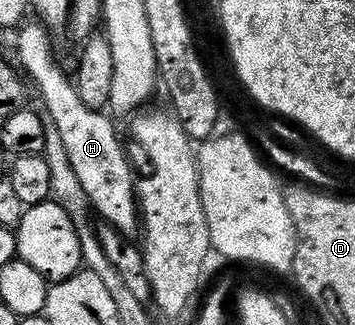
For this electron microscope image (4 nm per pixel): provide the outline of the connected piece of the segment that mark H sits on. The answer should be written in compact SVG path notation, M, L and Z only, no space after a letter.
M33 53L33 65L19 61L20 68L33 81L51 119L50 124L59 131L66 148L67 159L79 178L85 197L92 210L103 217L106 224L126 235L139 227L139 210L136 201L135 173L128 154L120 145L112 121L102 110L86 106L78 95L76 84L65 75L57 63L55 53Z

